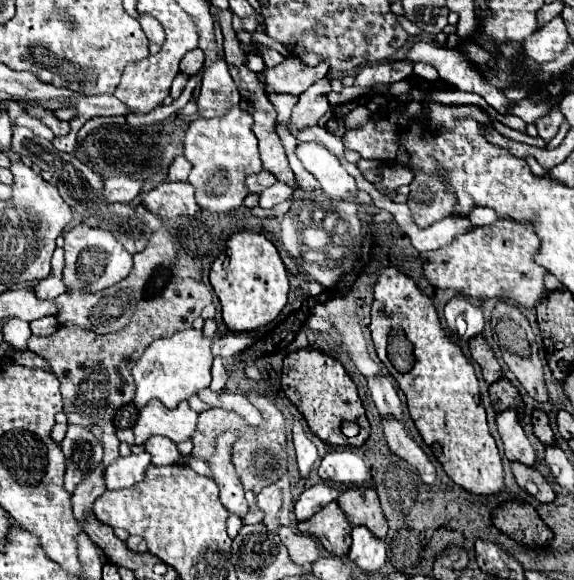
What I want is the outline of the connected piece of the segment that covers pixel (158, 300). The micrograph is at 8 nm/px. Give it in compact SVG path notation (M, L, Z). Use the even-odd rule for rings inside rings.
M185 279L181 283L171 283L167 285L167 289L163 291L163 295L149 299L149 301L141 301L135 309L135 315L131 317L131 323L127 323L121 331L117 333L109 333L109 335L97 335L93 331L85 331L77 325L61 325L53 335L49 337L37 337L33 335L29 339L29 349L41 357L45 357L53 369L53 373L57 375L57 379L61 381L61 393L63 393L63 411L67 415L67 423L69 425L77 425L77 427L85 427L89 429L93 435L99 437L101 445L103 445L103 469L107 469L107 465L111 465L113 461L119 459L119 439L115 437L115 427L113 427L113 415L119 407L127 405L133 399L133 377L131 377L131 369L135 365L135 361L143 355L143 351L155 341L155 339L163 339L163 337L171 337L177 331L185 331L191 329L193 321L201 315L203 307L211 303L211 291L203 285L197 283L193 279Z

